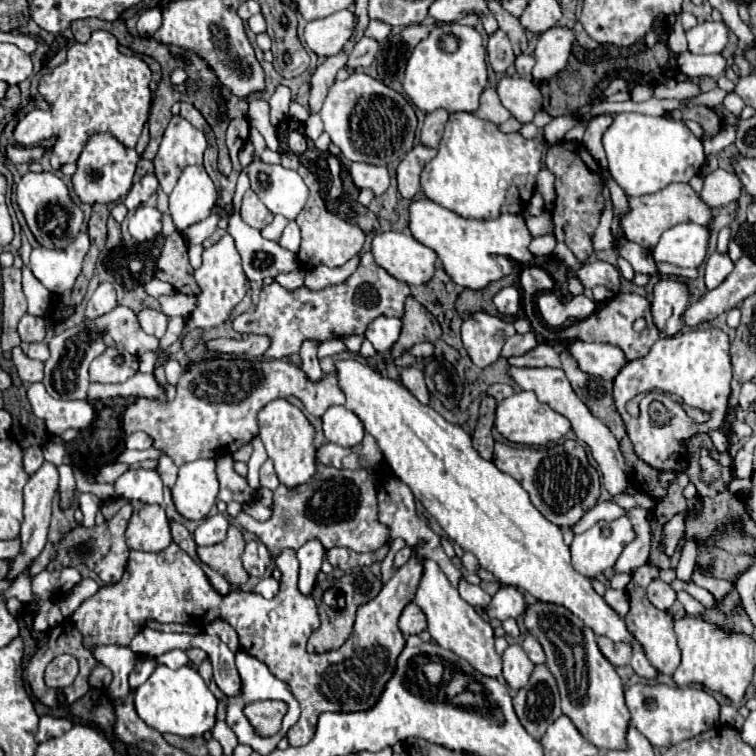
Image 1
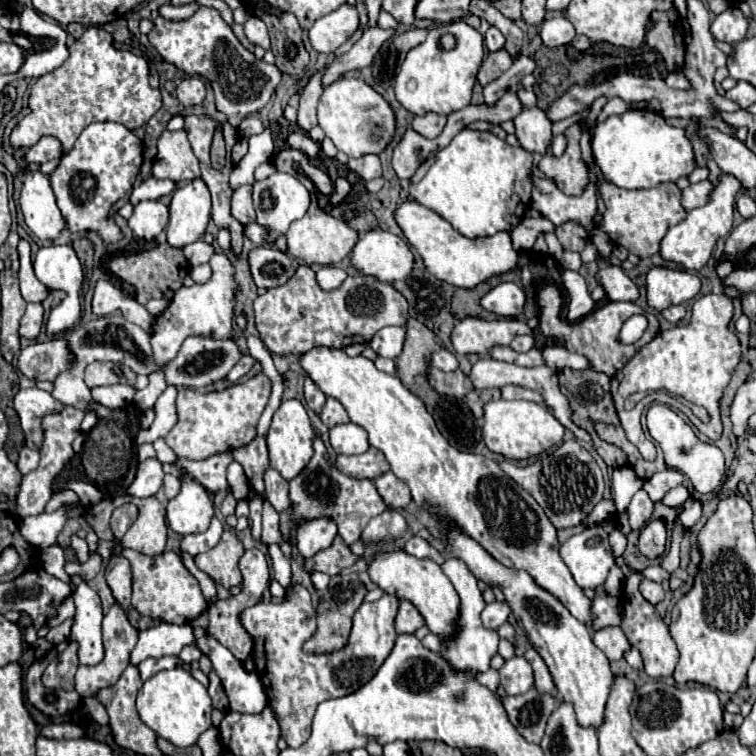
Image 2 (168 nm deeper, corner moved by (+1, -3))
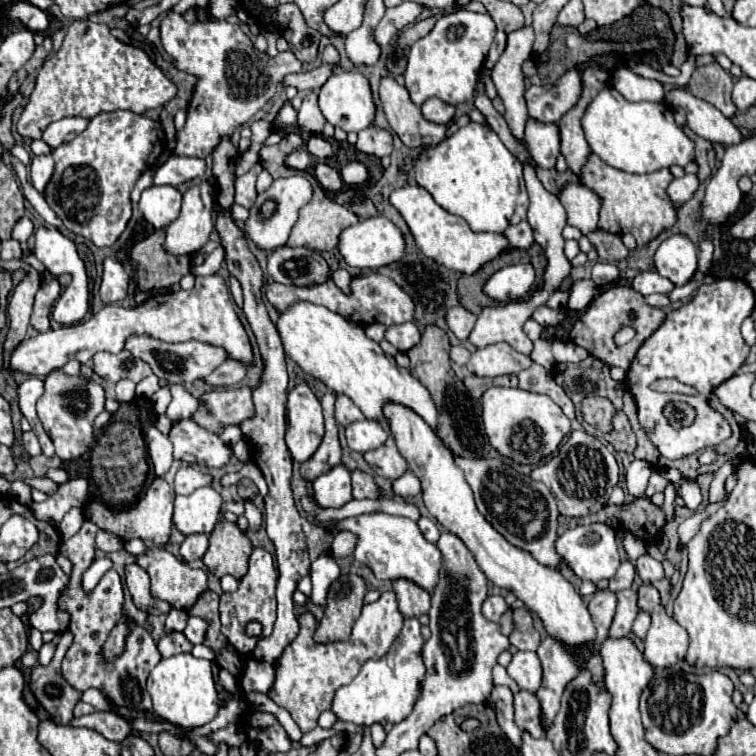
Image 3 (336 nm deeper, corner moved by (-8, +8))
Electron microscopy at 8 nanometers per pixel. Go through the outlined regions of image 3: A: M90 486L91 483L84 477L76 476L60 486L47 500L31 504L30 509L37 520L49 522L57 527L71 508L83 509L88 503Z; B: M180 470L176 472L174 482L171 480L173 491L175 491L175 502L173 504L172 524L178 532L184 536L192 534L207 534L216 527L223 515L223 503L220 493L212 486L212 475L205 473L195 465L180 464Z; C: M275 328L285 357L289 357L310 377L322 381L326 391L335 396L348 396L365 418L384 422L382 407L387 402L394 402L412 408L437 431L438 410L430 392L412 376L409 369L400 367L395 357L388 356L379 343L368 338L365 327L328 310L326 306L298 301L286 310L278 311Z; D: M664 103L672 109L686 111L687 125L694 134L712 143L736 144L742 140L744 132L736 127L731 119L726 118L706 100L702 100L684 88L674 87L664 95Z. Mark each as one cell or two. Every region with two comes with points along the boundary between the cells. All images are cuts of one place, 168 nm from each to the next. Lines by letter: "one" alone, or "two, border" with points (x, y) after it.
A: one
B: two, border (210, 487), (200, 486), (187, 495), (175, 495)
C: one
D: one

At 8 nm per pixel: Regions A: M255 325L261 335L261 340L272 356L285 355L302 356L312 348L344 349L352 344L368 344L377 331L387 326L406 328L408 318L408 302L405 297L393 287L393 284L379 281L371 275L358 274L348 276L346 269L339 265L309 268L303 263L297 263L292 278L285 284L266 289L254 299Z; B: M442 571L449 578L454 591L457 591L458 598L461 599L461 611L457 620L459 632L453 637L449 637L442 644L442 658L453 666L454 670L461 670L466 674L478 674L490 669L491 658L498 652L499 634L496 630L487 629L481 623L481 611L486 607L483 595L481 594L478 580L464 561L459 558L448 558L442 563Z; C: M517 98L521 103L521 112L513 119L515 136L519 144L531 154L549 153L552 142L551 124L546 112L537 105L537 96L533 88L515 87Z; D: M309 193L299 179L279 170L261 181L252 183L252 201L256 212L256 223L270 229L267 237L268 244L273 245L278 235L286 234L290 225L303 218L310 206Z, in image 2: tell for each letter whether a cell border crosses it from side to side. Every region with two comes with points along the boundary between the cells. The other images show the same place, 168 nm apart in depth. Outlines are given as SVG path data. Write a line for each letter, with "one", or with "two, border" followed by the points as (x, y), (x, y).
A: two, border (315, 269), (316, 282), (326, 291), (336, 288), (347, 275)
B: one
C: one
D: one

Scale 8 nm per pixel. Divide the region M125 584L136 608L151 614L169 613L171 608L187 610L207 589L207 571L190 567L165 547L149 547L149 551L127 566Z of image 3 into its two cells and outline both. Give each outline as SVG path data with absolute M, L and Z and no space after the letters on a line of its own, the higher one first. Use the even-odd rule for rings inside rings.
M149 547L149 551L137 559L138 565L148 572L151 582L151 594L177 610L187 610L194 605L197 598L207 589L207 571L190 567L165 547Z
M138 563L127 566L125 584L136 608L151 614L169 613L171 607L166 602L155 598L151 594L151 582L148 572Z

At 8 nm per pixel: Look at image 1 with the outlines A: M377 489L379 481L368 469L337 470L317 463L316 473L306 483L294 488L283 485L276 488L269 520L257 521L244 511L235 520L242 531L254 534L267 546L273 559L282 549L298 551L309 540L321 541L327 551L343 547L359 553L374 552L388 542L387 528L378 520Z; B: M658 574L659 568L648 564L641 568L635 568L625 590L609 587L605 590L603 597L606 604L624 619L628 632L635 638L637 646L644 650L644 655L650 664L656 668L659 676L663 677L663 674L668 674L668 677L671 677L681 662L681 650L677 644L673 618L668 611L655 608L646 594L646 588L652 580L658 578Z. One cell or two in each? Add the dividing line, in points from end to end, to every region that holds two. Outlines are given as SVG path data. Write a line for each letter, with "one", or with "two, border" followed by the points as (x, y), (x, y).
A: one
B: two, border (625, 590), (628, 597), (628, 610), (624, 618)

